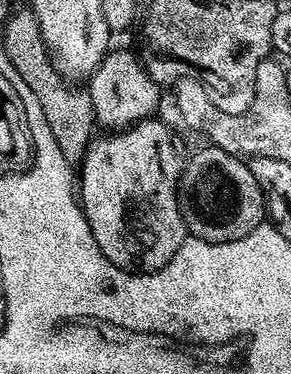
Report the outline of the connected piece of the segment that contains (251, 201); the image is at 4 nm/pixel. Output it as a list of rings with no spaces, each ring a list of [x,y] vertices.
[[[211,144],[204,147],[183,163],[180,171],[180,211],[184,217],[184,223],[188,225],[188,233],[191,237],[200,238],[203,242],[233,242],[250,236],[265,221],[266,203],[264,193],[254,180],[254,172],[250,172],[247,161],[243,157],[226,152],[222,148]]]

